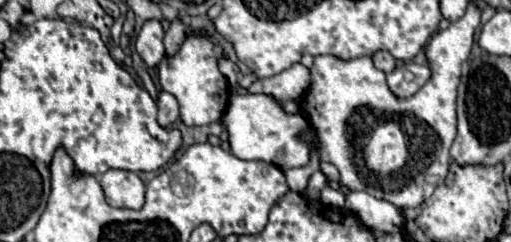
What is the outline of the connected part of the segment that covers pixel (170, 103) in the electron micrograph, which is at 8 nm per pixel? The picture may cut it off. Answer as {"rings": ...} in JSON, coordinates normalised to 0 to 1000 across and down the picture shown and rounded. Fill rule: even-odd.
{"rings":[[[315,380],[315,388],[311,388],[307,438],[311,438],[307,504],[311,504],[315,521],[331,521],[335,504],[342,504],[342,496],[350,488],[350,430],[346,430],[342,397],[335,397],[331,380]]]}

